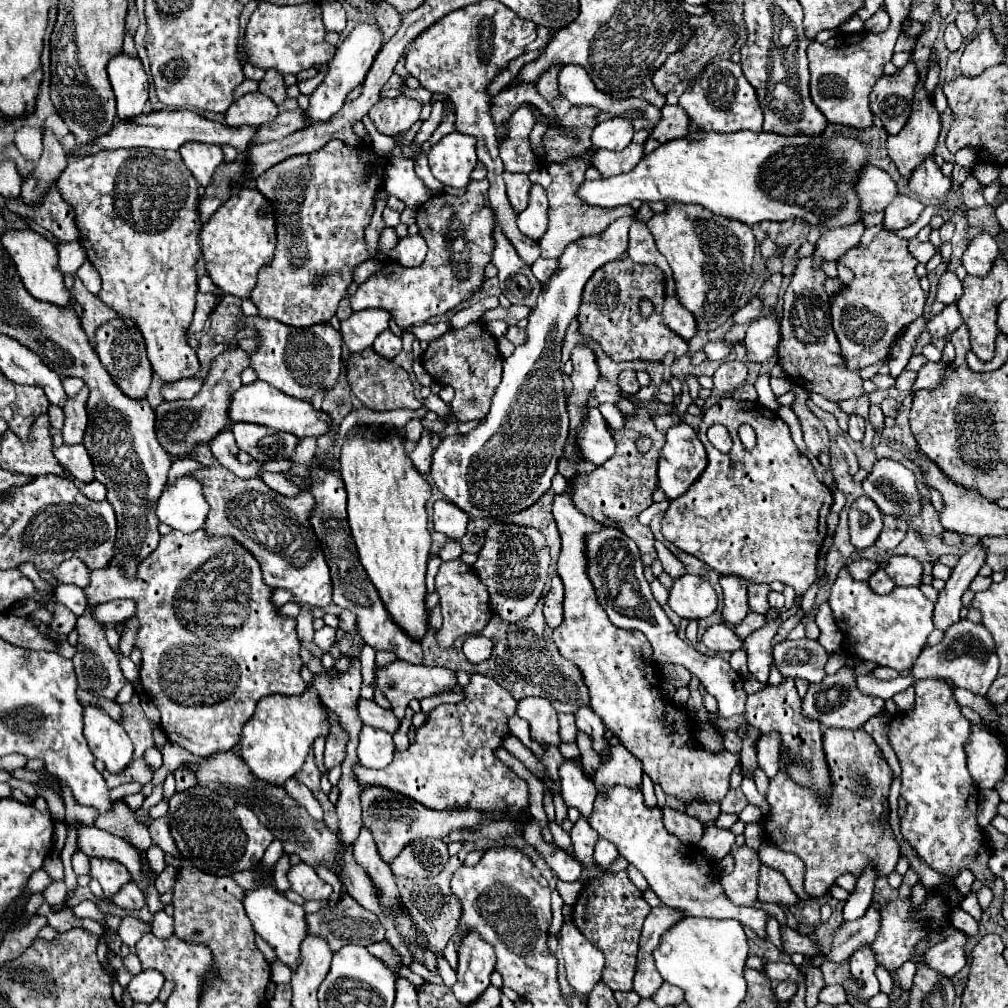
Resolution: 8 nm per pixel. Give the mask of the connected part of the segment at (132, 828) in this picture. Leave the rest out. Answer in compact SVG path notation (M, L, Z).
M120 800L114 802L114 808L110 812L104 812L96 818L96 826L110 834L118 834L118 836L126 838L140 850L148 850L148 846L152 844L148 828L144 824L140 824L136 820L134 812Z

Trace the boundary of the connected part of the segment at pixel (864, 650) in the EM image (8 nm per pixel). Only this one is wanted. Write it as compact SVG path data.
M844 566L838 572L836 582L830 590L830 606L838 628L844 634L844 652L856 654L862 660L874 662L878 666L888 666L898 672L910 668L910 664L922 652L928 634L934 630L932 612L934 602L930 602L916 586L896 586L890 594L876 594L866 582L858 582L850 576Z

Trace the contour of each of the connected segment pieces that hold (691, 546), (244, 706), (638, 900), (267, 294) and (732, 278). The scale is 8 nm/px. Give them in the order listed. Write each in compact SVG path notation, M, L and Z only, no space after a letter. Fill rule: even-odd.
M728 396L704 412L698 438L706 448L708 466L682 496L670 500L670 506L664 512L662 520L664 538L682 552L688 552L706 562L720 576L740 576L748 582L766 584L780 580L792 586L796 594L804 594L818 578L816 562L820 546L828 534L826 516L832 506L832 492L822 482L818 482L808 456L796 448L788 424L770 410L766 410L766 414L760 412L754 402L742 402ZM712 424L722 424L728 428L734 442L728 454L716 450L706 438L706 430ZM742 424L750 424L756 432L758 442L752 450L746 450L746 446L738 438L738 428Z
M172 530L170 534L160 538L158 548L138 566L138 578L136 580L124 580L116 566L104 568L98 572L90 572L90 584L84 590L88 594L88 604L98 604L98 602L108 602L114 598L132 598L138 604L138 620L140 620L140 632L136 638L136 648L142 650L142 666L140 666L140 676L142 676L142 688L146 696L158 706L160 716L162 716L162 728L168 736L170 742L182 746L184 750L196 754L196 756L210 756L218 750L232 750L238 744L242 724L252 716L256 704L260 698L266 698L270 694L282 694L282 696L298 696L306 690L306 682L300 676L302 660L298 656L300 642L296 636L296 620L292 618L280 618L278 610L270 604L270 588L262 584L262 574L258 568L258 562L246 552L240 544L234 544L230 538L218 538L218 540L208 540L204 530L192 532L192 534L182 534L178 530Z
M626 870L602 872L598 878L586 880L578 902L572 908L572 922L580 928L586 938L590 938L594 944L598 944L598 948L602 948L606 956L602 982L614 992L632 988L632 976L636 972L638 938L642 932L642 922L650 914L650 910L650 904L630 882Z
M330 140L318 152L288 158L258 176L256 188L274 204L278 220L278 244L274 260L260 268L256 288L251 293L251 300L260 316L274 318L288 326L306 328L312 324L328 322L336 314L338 302L346 296L346 288L354 278L354 268L370 258L364 230L370 224L374 212L374 194L378 186L384 184L384 168L386 158L380 158L372 148L350 148L342 144L342 140ZM370 158L372 172L368 174L366 166L370 166ZM318 276L320 284L314 282Z
M668 202L666 210L654 214L646 226L654 236L658 250L666 256L674 272L678 300L694 314L698 330L722 326L738 310L740 296L752 276L756 248L752 228L738 220L722 218L698 204L680 202Z

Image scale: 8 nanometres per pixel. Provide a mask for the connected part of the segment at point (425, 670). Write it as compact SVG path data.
M396 660L388 666L374 668L374 686L382 690L382 694L390 700L394 714L401 721L405 717L406 706L410 700L422 700L442 690L452 690L456 686L456 678L454 678L454 672L448 668L430 668L430 666L410 664L406 660Z

